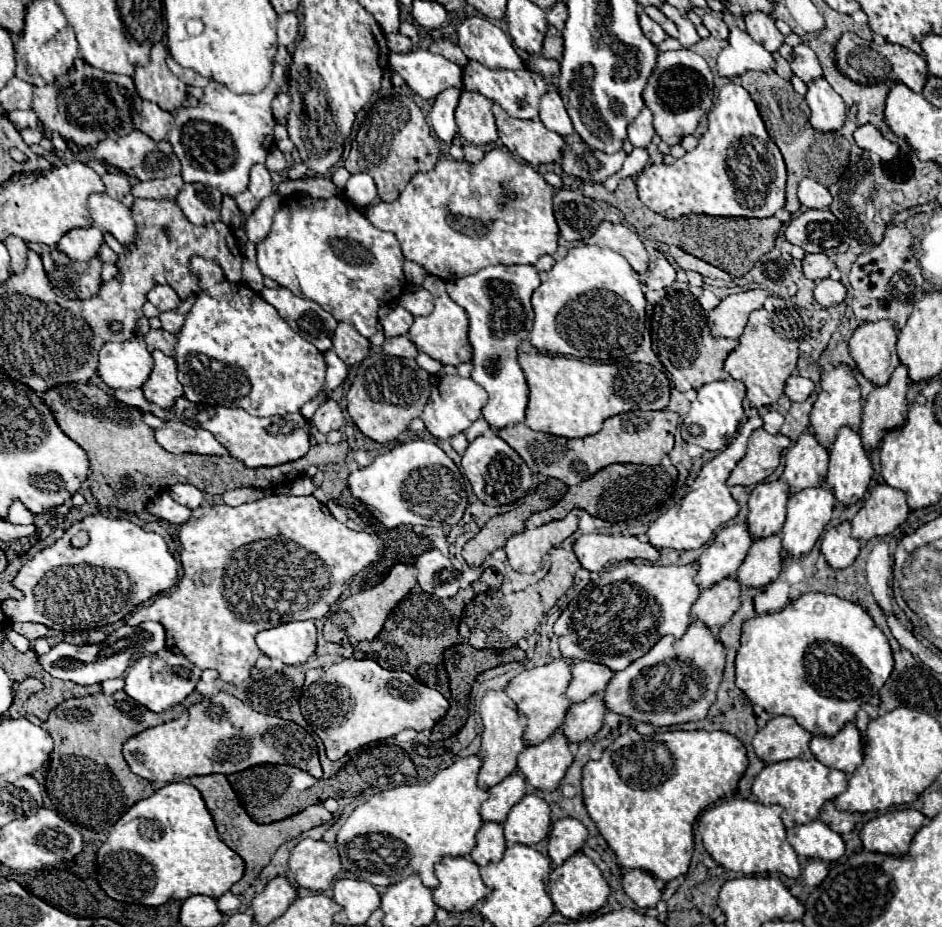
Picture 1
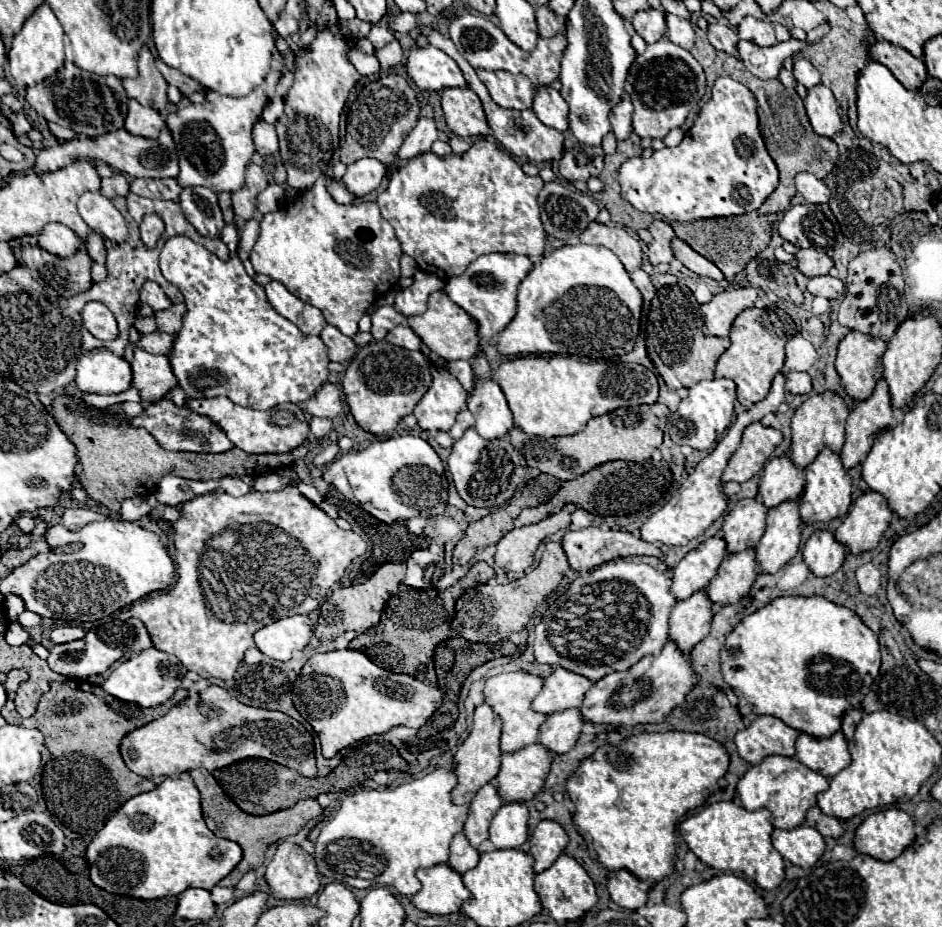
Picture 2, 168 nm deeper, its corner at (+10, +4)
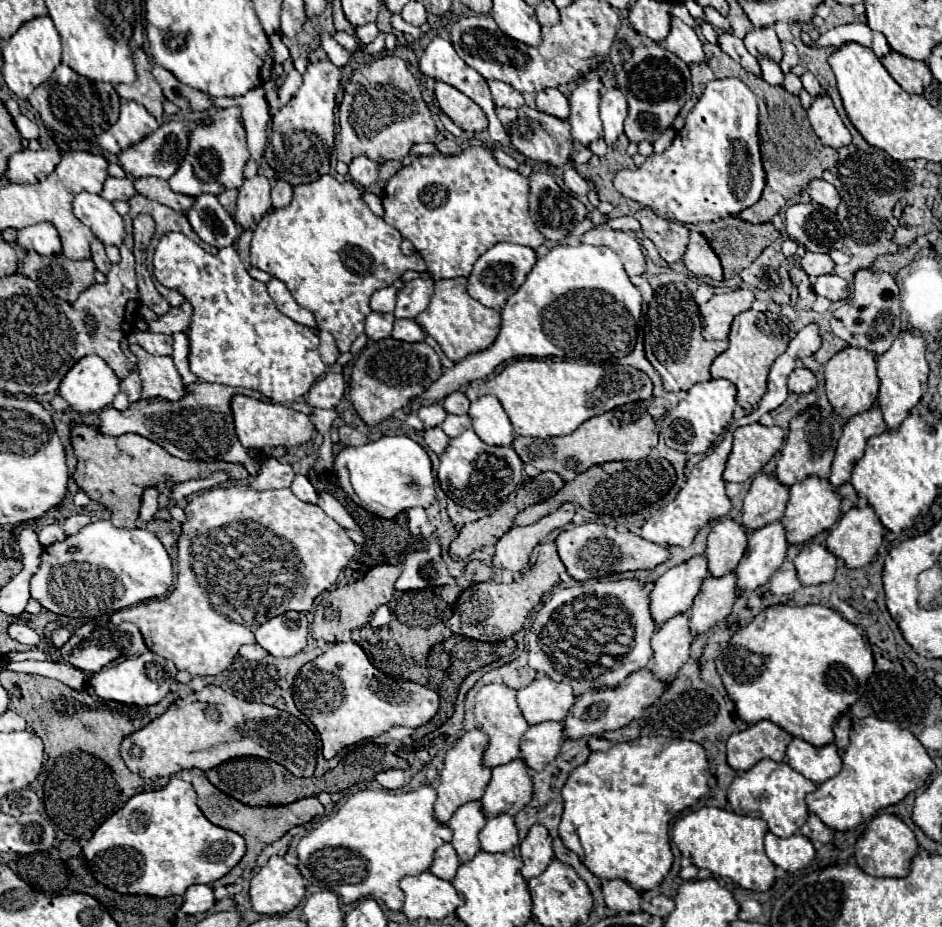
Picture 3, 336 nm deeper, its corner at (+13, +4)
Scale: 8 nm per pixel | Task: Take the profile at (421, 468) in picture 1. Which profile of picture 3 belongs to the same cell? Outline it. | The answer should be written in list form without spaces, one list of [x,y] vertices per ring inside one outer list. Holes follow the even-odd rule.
[[[384,436],[370,444],[346,446],[340,454],[342,458],[348,458],[346,466],[354,492],[362,494],[366,482],[366,498],[358,496],[362,502],[366,502],[364,510],[382,518],[394,518],[402,510],[414,506],[428,508],[432,502],[436,502],[430,458],[426,450],[408,436]]]

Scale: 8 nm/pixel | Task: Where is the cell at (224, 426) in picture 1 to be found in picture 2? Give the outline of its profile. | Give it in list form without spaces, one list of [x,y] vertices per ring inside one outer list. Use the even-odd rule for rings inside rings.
[[[203,398],[203,400],[185,400],[185,406],[193,412],[207,416],[219,430],[227,434],[233,446],[245,450],[247,454],[279,454],[289,452],[301,446],[309,438],[309,422],[305,420],[303,410],[297,404],[273,406],[269,410],[253,410],[233,404],[229,398]]]

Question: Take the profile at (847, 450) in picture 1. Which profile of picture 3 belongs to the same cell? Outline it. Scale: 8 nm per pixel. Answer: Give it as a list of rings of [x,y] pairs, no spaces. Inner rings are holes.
[[[810,476],[804,482],[790,486],[790,500],[788,500],[788,506],[784,512],[784,520],[782,520],[784,530],[786,530],[786,542],[794,544],[794,546],[804,544],[810,538],[814,538],[816,534],[830,530],[836,524],[838,516],[840,516],[838,494],[834,490],[830,490],[828,480],[820,480],[816,476]]]

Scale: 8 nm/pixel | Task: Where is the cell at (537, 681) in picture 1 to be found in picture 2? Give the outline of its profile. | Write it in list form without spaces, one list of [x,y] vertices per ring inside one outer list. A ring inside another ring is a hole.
[[[509,672],[509,674],[497,674],[487,680],[485,684],[485,702],[499,714],[503,720],[503,736],[501,736],[501,750],[503,752],[515,752],[529,744],[535,744],[539,740],[539,726],[545,722],[545,714],[537,714],[531,708],[533,698],[541,692],[541,686],[545,680],[535,674],[527,672]]]

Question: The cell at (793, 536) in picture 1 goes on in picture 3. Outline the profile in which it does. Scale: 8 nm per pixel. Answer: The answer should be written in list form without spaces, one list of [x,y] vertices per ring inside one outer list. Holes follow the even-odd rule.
[[[772,522],[748,536],[746,554],[736,566],[736,586],[740,590],[756,590],[764,586],[770,576],[782,566],[788,542],[786,530],[780,522]]]

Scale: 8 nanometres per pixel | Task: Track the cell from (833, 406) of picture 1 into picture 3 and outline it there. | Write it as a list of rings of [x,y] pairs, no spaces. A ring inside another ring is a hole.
[[[812,406],[812,408],[804,410],[802,414],[798,414],[796,418],[792,418],[788,438],[780,452],[782,456],[776,464],[778,482],[782,482],[784,486],[792,486],[810,476],[818,476],[818,478],[826,480],[830,476],[830,464],[832,464],[840,436],[842,436],[842,426],[840,426],[838,418],[832,412],[824,412],[818,406]]]

